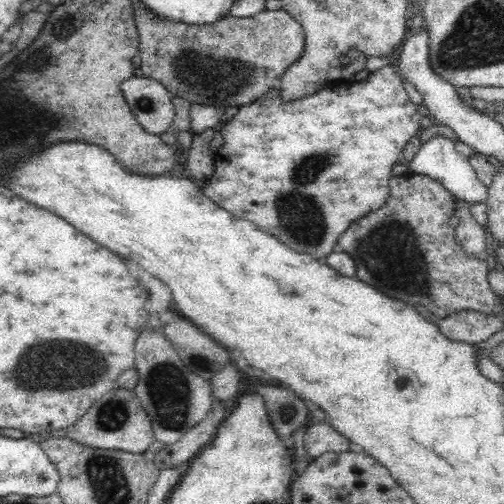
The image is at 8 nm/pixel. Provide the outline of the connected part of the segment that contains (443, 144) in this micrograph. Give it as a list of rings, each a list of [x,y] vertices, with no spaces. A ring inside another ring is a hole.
[[[434,134],[432,137],[431,140],[422,144],[414,159],[410,160],[408,172],[426,174],[430,178],[437,179],[448,192],[454,194],[456,201],[465,200],[472,205],[483,202],[484,198],[488,196],[486,185],[478,180],[468,158],[456,151],[454,141],[447,136]]]

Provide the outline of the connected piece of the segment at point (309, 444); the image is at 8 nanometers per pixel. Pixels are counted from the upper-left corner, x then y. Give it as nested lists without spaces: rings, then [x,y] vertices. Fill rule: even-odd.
[[[314,421],[303,439],[307,454],[314,459],[326,451],[341,453],[352,448],[348,438],[324,422]]]

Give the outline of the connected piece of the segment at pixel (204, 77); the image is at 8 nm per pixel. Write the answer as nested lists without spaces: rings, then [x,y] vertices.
[[[138,6],[138,14],[134,14],[134,18],[137,34],[139,35],[139,55],[142,61],[142,65],[139,68],[142,69],[143,76],[157,80],[159,84],[164,85],[170,91],[172,97],[184,98],[194,105],[236,107],[246,104],[246,102],[254,101],[277,85],[283,73],[293,64],[292,62],[298,60],[298,56],[302,54],[305,48],[305,32],[302,31],[301,24],[282,8],[274,10],[274,12],[269,12],[265,8],[264,11],[258,12],[249,18],[226,16],[226,18],[212,25],[186,25],[186,23],[171,22],[170,19],[159,18],[158,15],[146,16],[146,10],[142,10],[142,6]]]

